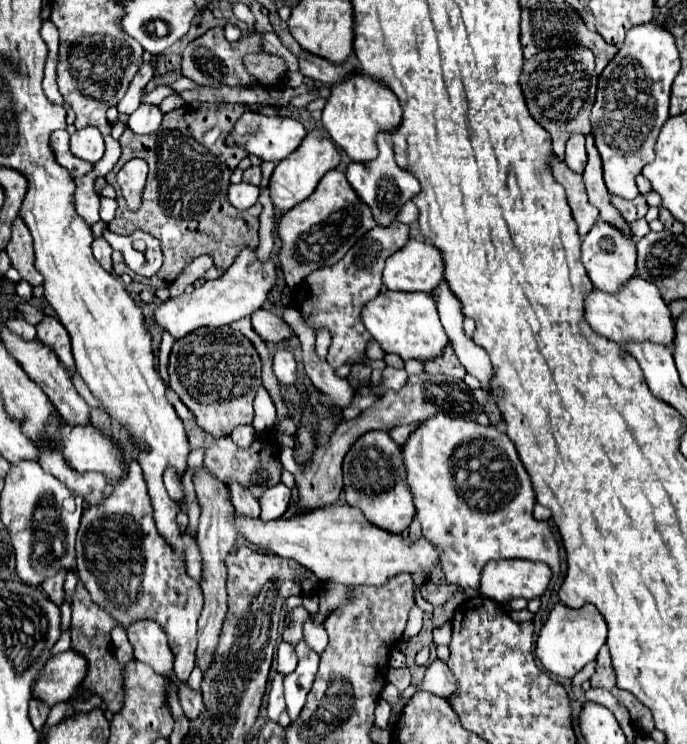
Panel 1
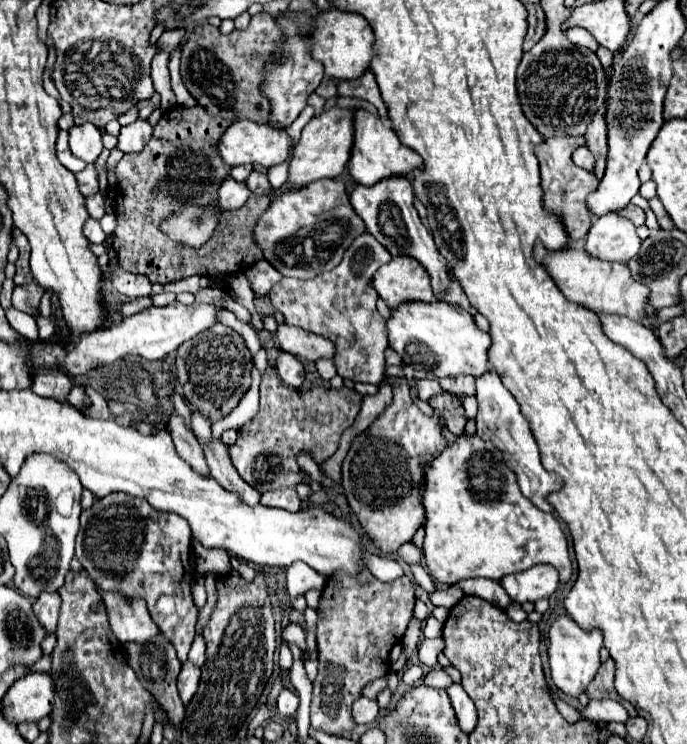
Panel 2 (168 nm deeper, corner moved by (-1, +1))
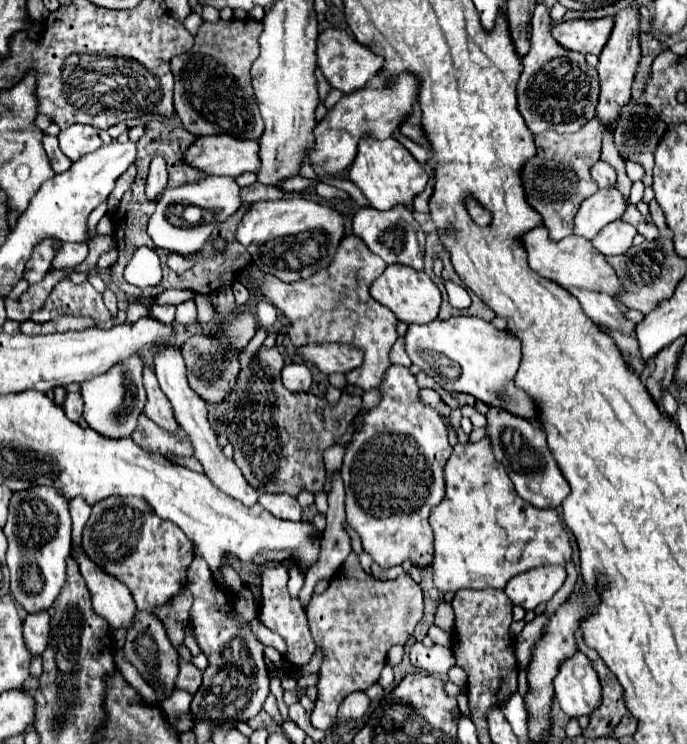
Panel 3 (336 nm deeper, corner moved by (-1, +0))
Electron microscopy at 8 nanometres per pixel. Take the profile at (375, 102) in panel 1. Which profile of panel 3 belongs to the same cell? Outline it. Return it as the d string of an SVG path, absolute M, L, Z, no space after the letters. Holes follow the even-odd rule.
M364 136L358 146L358 156L350 168L350 180L362 190L376 210L390 210L394 206L406 206L412 210L414 196L426 188L428 174L398 140L372 140L370 136Z

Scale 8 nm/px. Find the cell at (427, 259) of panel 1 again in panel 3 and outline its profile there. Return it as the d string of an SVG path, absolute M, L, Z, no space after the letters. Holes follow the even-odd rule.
M386 266L384 274L372 284L370 294L376 302L394 312L394 316L404 324L428 324L438 316L442 302L440 288L424 270L414 270L410 266Z

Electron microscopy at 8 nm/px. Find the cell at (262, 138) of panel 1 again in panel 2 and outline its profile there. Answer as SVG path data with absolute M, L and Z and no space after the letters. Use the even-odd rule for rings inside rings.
M236 121L222 135L218 149L220 149L222 159L232 167L244 165L244 163L258 163L262 167L272 167L272 165L280 165L288 159L292 145L294 145L292 137L284 129L272 127L268 123L256 125L254 121Z

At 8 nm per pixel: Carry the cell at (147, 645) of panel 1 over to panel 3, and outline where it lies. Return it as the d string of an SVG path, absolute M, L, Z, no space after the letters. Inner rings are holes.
M82 550L74 554L74 560L80 568L82 578L86 580L94 610L102 618L106 618L114 630L118 630L120 626L130 628L130 624L134 622L136 604L128 586L106 574L102 568L94 566L94 562L90 562L90 558L86 558Z

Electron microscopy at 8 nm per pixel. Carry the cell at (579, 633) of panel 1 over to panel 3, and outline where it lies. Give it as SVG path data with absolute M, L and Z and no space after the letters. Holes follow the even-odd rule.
M576 652L562 664L554 678L554 688L562 712L570 718L590 716L598 708L598 702L602 702L598 674L582 652Z

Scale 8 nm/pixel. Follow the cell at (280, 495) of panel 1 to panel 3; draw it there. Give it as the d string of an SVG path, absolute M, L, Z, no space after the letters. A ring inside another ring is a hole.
M260 494L258 502L270 514L274 514L276 518L292 520L292 522L300 520L300 504L294 496L288 496L288 494Z

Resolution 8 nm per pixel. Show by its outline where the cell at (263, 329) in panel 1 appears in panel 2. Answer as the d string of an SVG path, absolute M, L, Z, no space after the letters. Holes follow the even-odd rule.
M278 325L276 343L282 351L288 351L306 361L316 361L320 357L332 359L334 355L334 345L330 341L292 325Z

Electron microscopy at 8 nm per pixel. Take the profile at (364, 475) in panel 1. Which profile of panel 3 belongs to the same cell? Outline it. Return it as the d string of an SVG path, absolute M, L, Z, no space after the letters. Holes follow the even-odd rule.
M388 368L380 390L380 404L364 416L364 426L354 432L344 454L342 480L346 488L346 522L360 534L364 552L368 552L380 568L388 570L392 566L400 566L404 560L410 560L418 570L422 570L432 566L434 558L432 528L428 524L428 516L432 508L438 506L438 502L444 498L444 464L452 454L452 446L446 436L442 414L422 404L420 388L408 368Z

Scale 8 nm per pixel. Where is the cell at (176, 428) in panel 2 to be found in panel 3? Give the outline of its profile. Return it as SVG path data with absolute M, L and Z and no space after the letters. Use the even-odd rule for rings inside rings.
M144 366L144 388L146 388L146 394L148 394L148 402L144 406L144 414L152 422L156 422L160 428L178 430L180 426L178 426L178 422L174 418L172 406L170 406L168 398L162 394L152 366Z

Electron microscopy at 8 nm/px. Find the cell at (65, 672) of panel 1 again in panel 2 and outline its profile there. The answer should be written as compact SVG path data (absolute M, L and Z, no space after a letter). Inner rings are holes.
M30 671L26 677L14 681L14 685L6 691L2 699L4 713L16 723L40 721L44 715L50 715L52 707L54 707L54 679L48 673L38 673L38 671Z

